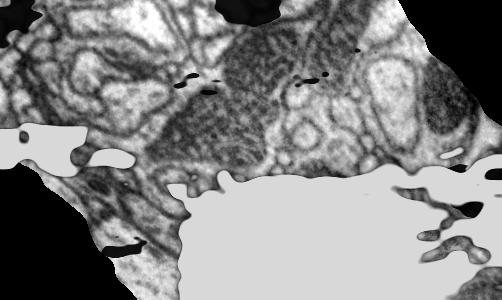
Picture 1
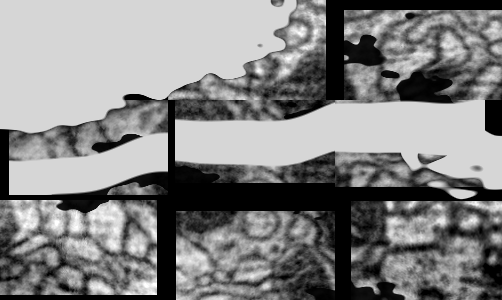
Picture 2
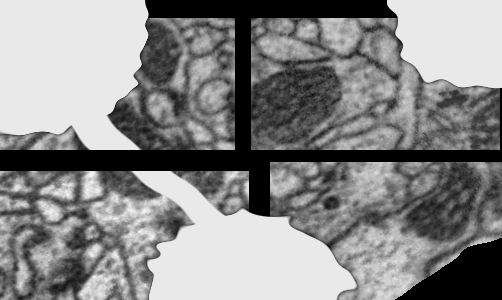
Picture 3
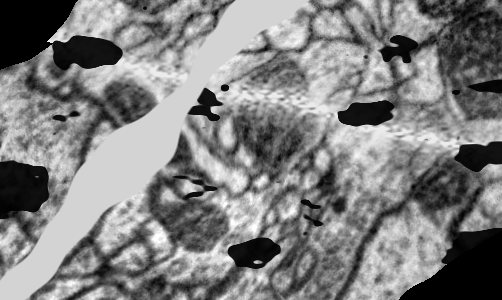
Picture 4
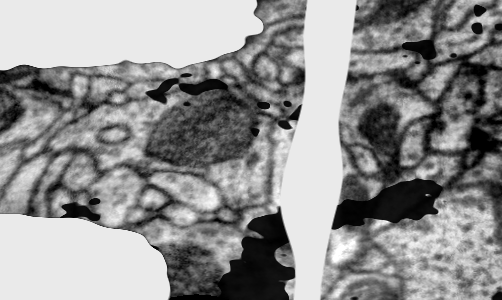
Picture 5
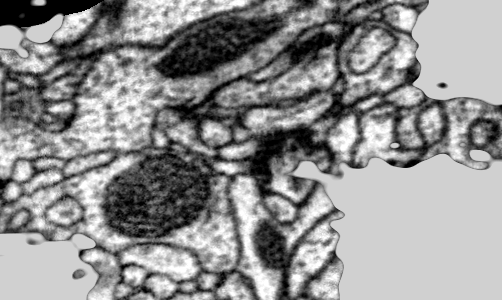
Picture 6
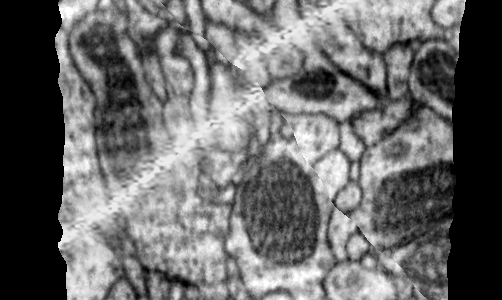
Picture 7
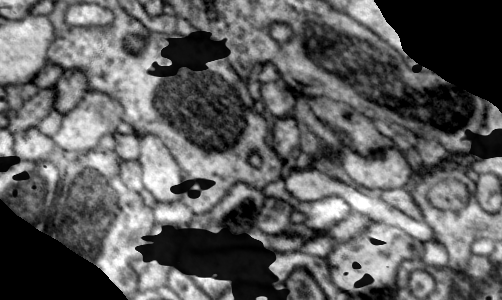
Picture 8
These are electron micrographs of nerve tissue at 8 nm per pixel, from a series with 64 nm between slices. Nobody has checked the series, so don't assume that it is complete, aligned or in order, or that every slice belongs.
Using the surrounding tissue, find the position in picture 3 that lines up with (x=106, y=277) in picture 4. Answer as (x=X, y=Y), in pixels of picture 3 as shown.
(x=33, y=203)

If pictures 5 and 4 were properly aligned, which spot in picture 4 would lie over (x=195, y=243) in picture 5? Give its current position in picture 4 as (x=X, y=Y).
(x=166, y=12)

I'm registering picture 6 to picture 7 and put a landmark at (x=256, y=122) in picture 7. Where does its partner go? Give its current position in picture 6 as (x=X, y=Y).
(x=239, y=157)

